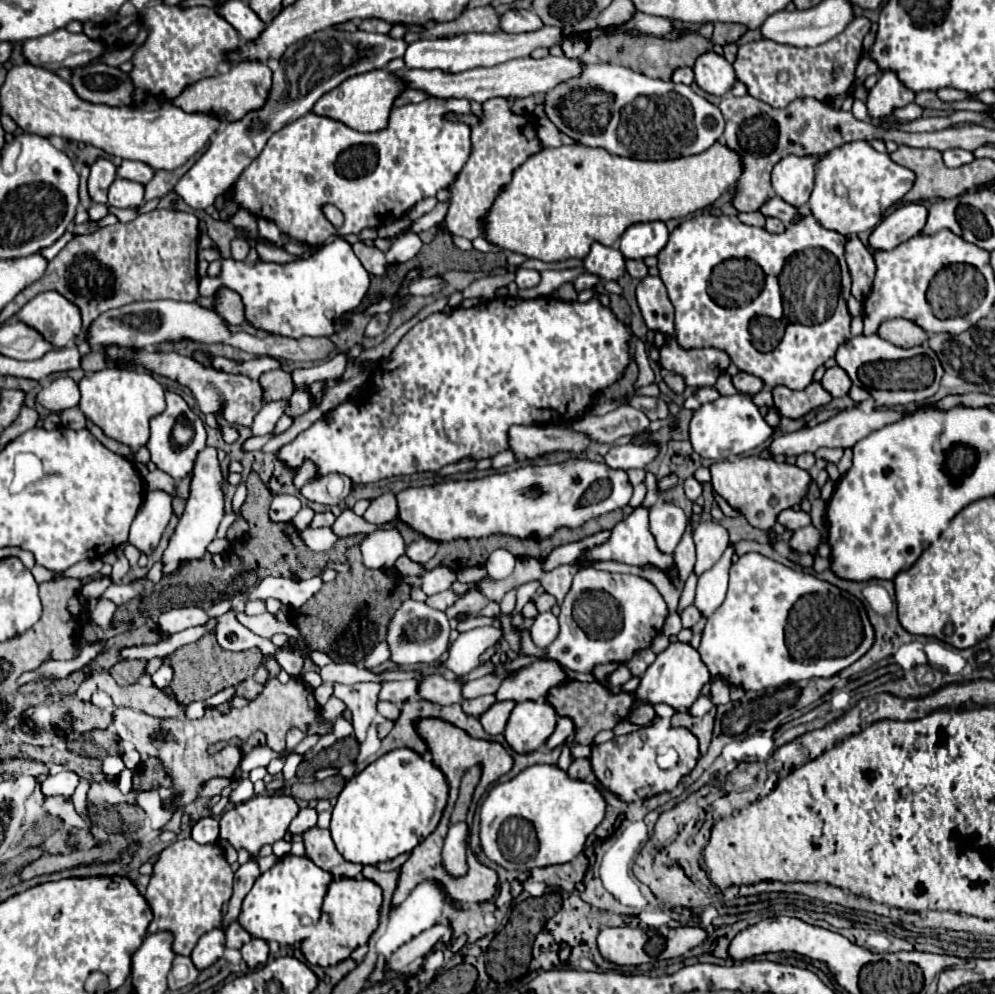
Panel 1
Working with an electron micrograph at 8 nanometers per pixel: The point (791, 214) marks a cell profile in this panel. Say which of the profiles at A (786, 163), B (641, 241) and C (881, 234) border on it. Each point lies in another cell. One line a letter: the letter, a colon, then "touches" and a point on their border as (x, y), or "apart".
A: touches (785, 201)
B: apart
C: apart

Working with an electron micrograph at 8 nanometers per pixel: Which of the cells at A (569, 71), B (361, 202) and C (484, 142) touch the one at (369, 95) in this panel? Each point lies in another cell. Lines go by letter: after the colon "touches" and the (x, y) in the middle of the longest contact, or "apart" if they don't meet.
A: touches (403, 81)
B: touches (352, 127)
C: apart

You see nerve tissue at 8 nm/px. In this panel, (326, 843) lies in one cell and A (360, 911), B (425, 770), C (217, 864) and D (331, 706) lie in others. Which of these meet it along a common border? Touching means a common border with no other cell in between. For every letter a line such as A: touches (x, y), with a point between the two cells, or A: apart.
A: touches (344, 876)
B: touches (341, 853)
C: apart
D: apart

